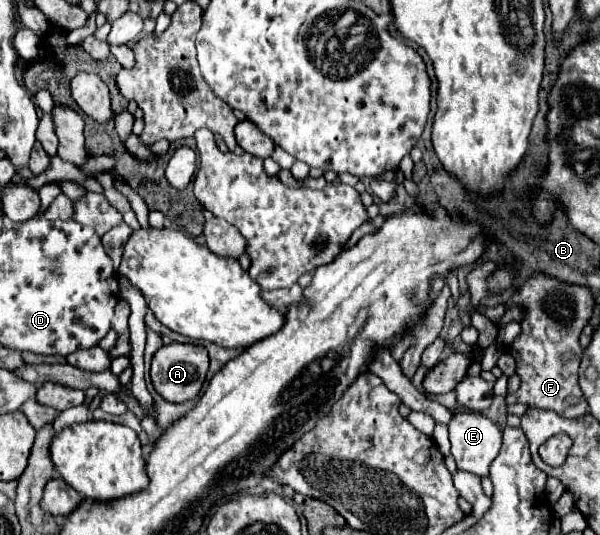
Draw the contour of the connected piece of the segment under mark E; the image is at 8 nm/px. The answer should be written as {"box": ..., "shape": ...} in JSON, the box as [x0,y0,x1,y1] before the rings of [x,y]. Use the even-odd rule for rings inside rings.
{"box":[448,411,502,477],"shape":[[[472,411],[452,413],[448,431],[458,469],[486,477],[490,461],[500,453],[502,431],[486,415]]]}

